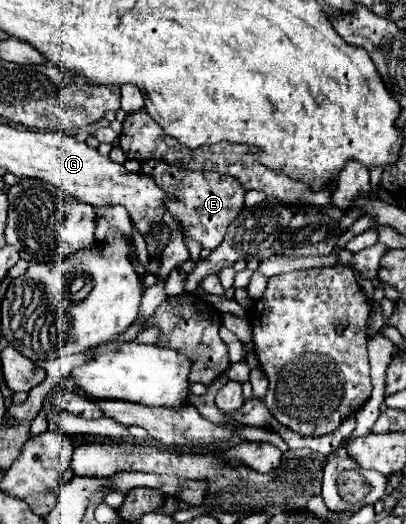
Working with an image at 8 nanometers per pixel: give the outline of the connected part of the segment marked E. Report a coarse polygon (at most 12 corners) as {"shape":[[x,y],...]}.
{"shape":[[150,158],[184,234],[214,250],[244,206],[230,174]]}

